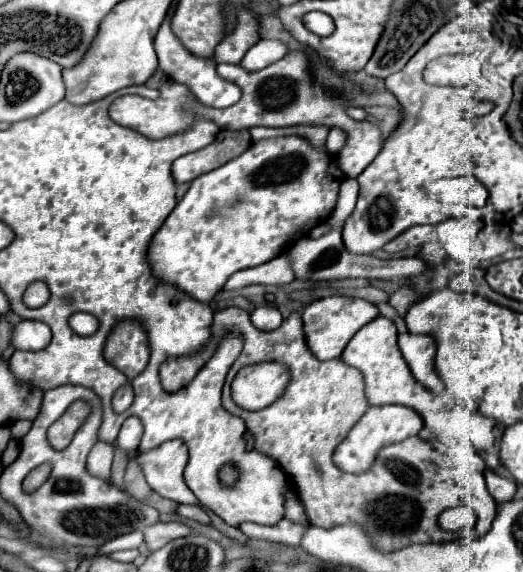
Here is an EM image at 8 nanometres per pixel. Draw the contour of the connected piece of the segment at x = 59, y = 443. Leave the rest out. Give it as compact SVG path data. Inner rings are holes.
M61 424L51 426L49 432L47 432L47 438L49 438L49 442L51 442L51 446L53 446L55 450L63 450L63 448L69 446L69 438L67 438L65 426L61 426Z

